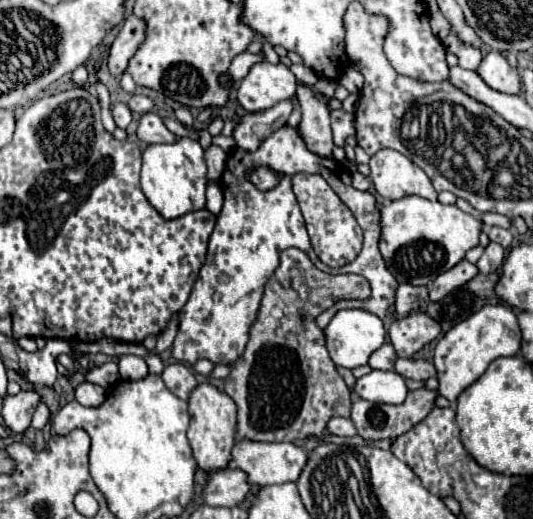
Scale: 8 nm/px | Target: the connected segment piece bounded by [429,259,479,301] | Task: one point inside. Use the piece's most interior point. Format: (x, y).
(459, 275)

